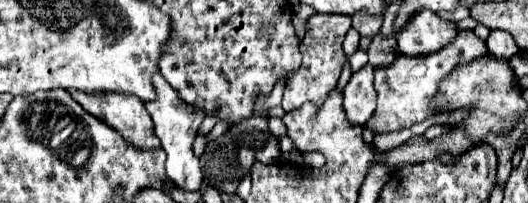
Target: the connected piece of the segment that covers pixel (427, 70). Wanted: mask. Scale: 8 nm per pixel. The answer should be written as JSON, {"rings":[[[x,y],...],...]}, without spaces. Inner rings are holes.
{"rings":[[[462,30],[444,50],[420,58],[404,58],[398,56],[396,62],[390,68],[378,68],[376,70],[376,82],[374,88],[378,92],[378,110],[372,114],[372,118],[364,124],[364,128],[372,130],[374,134],[386,134],[396,132],[402,128],[410,128],[430,114],[428,102],[432,100],[432,94],[436,94],[436,86],[444,74],[452,72],[452,66],[458,66],[460,62],[470,62],[472,58],[482,58],[488,54],[486,44],[470,30]]]}

